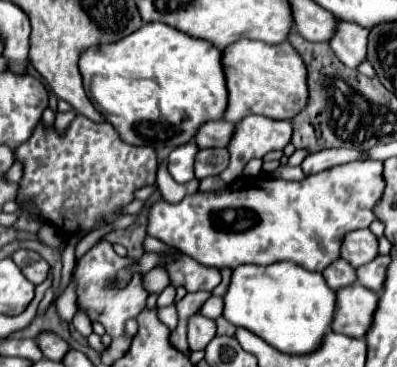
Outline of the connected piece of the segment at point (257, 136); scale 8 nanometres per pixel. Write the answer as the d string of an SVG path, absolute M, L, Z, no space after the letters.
M248 115L236 123L236 131L228 143L230 163L218 175L224 183L232 183L242 177L244 165L254 157L264 157L268 151L284 149L290 143L292 125L290 121L272 121L260 115Z

